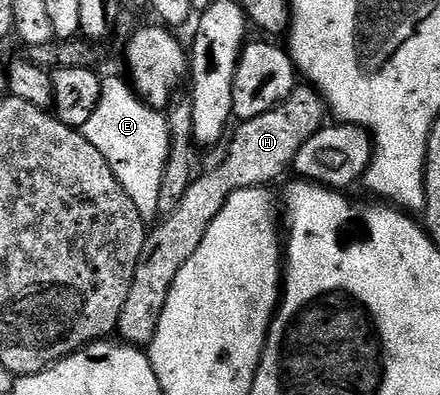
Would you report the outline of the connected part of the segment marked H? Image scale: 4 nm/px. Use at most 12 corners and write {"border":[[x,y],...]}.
{"border":[[310,84],[234,127],[148,233],[117,334],[151,343],[233,192],[270,187],[329,111]]}

